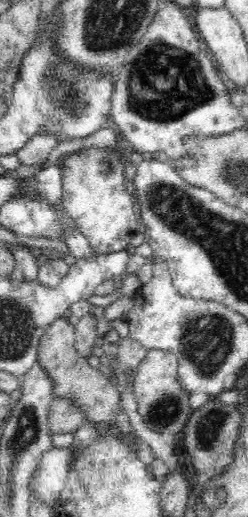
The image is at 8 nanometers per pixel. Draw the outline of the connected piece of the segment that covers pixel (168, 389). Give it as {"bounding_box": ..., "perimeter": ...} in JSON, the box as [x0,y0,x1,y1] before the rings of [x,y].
{"bounding_box":[133,350,190,434],"perimeter":[[[148,350],[145,359],[137,367],[134,375],[133,393],[138,403],[138,412],[147,426],[157,433],[178,434],[185,430],[190,415],[189,392],[181,387],[178,379],[178,357],[163,350]]]}

